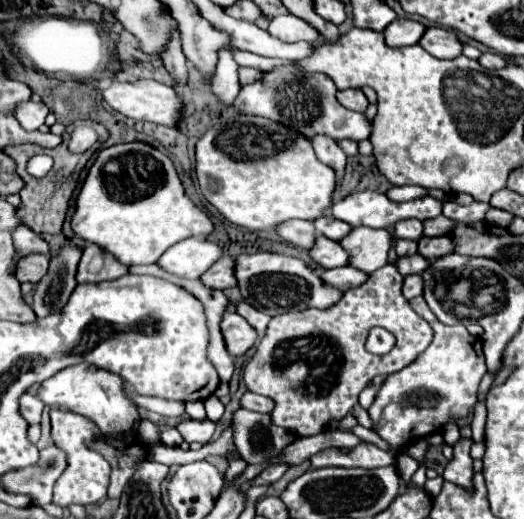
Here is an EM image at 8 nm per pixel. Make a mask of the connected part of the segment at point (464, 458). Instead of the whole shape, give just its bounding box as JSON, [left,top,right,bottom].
[444,438,472,488]

